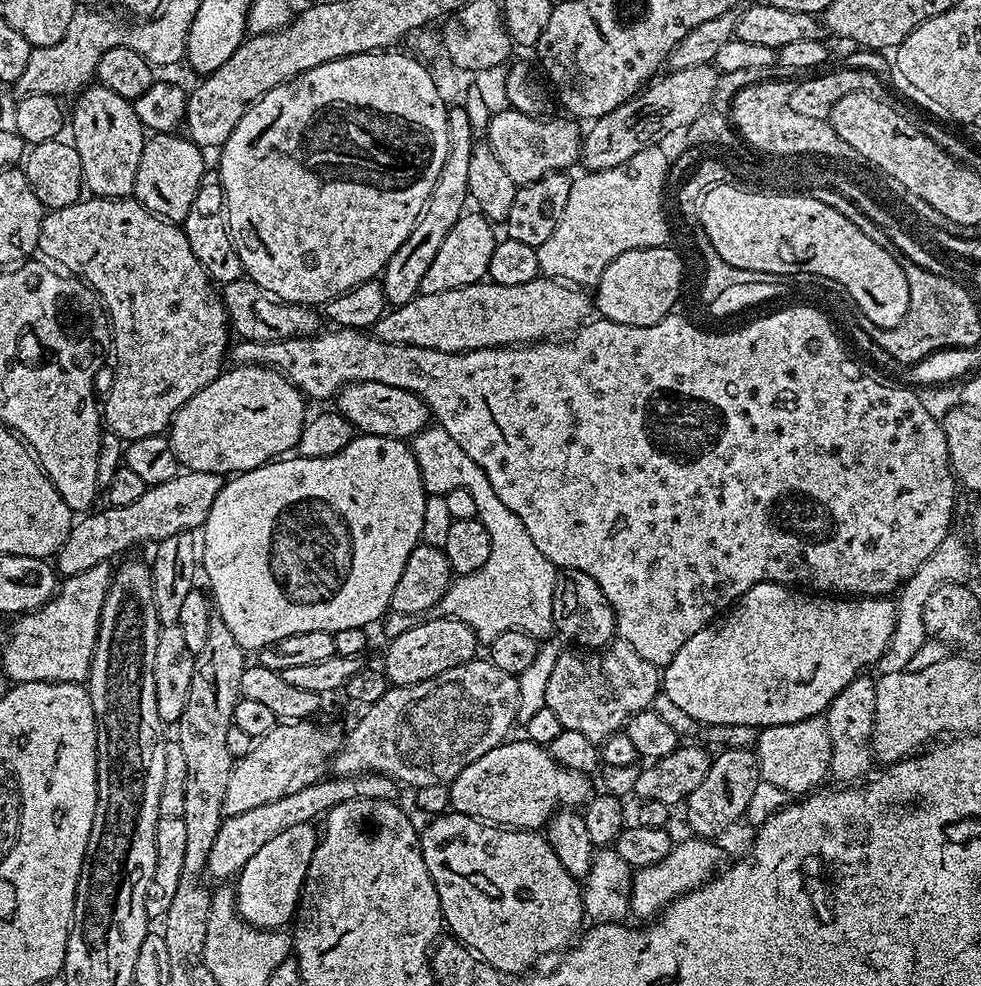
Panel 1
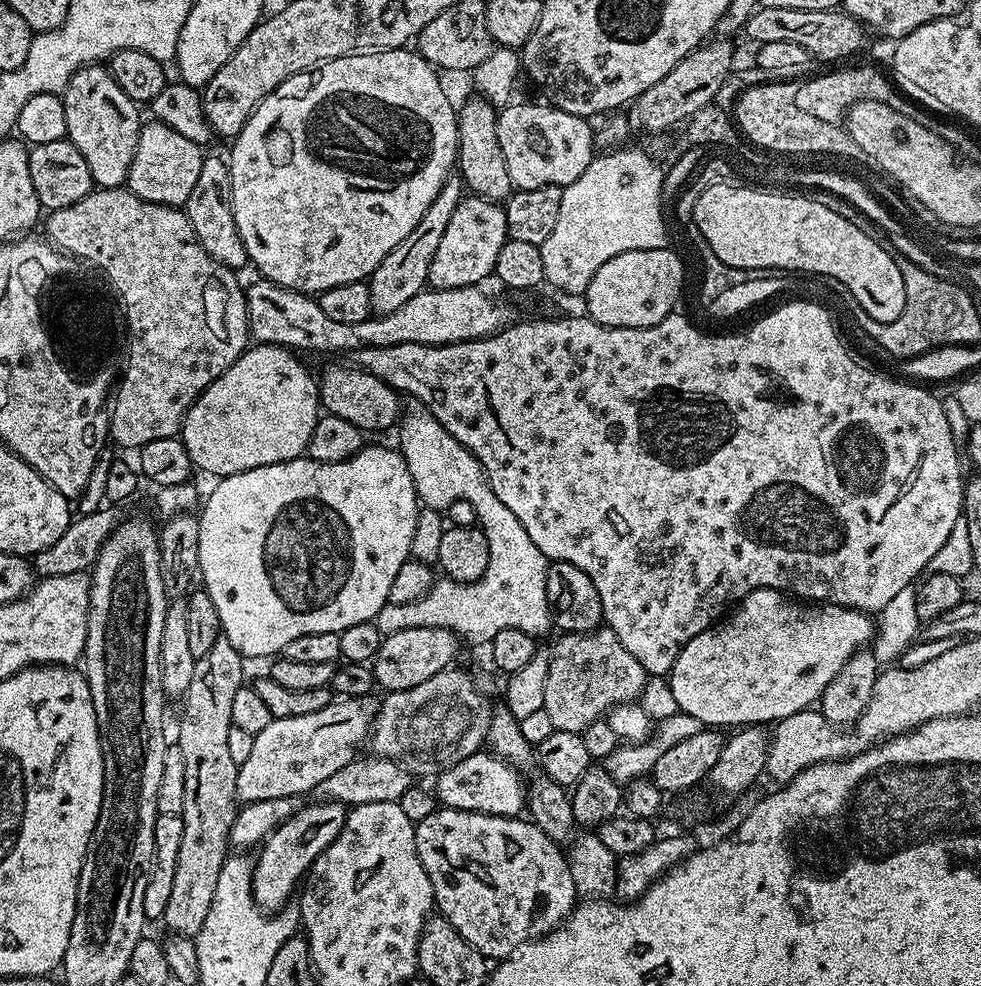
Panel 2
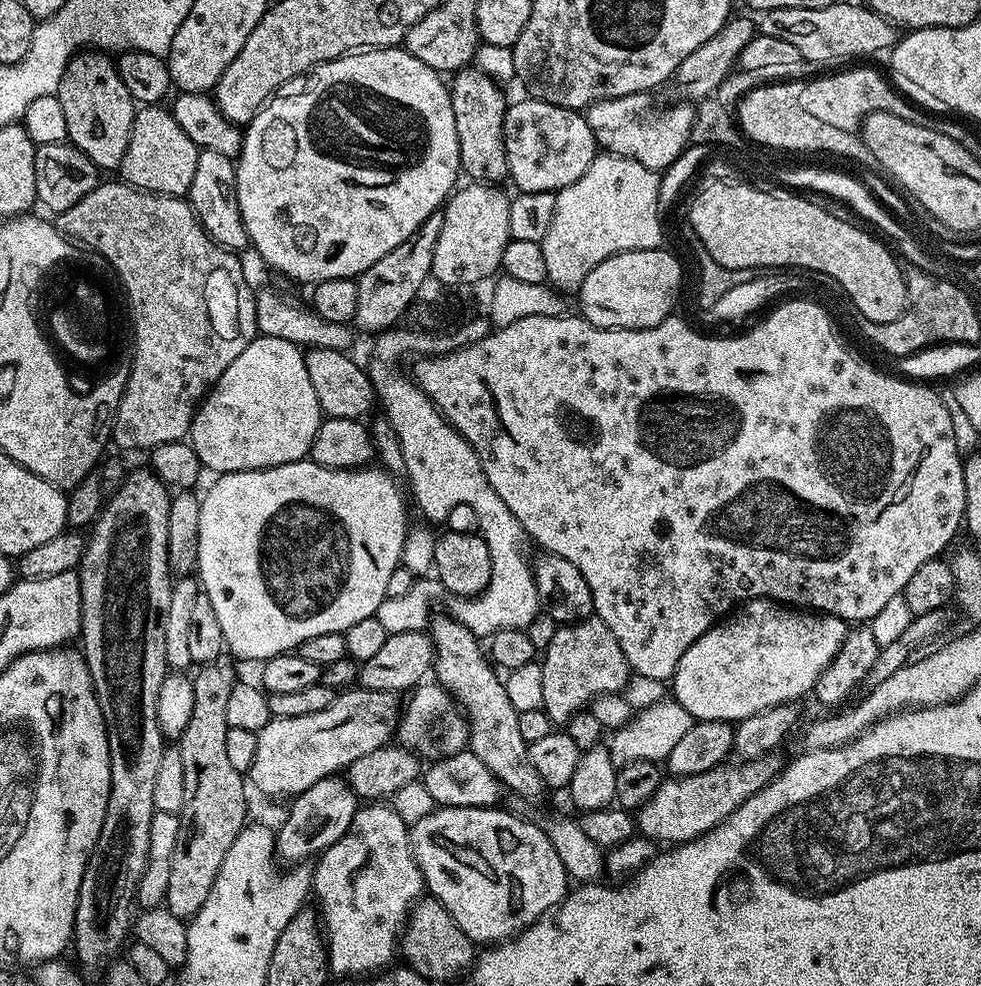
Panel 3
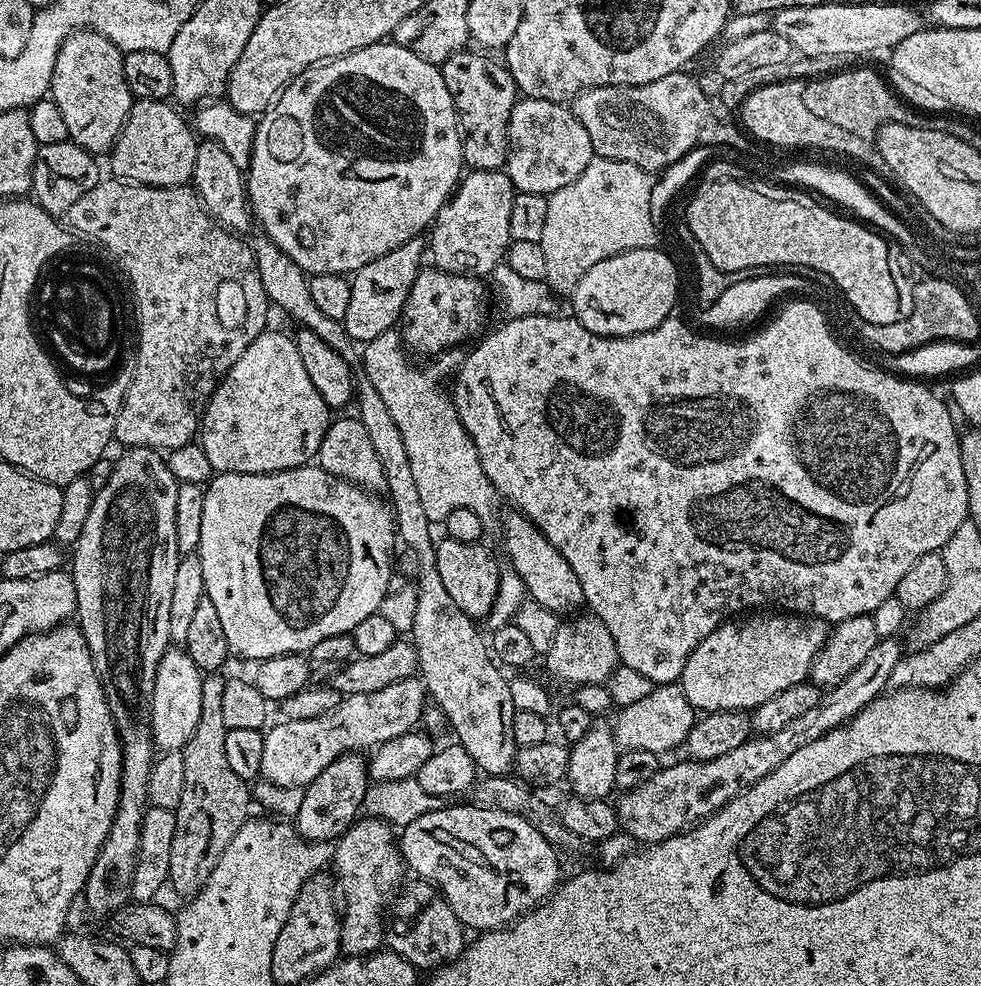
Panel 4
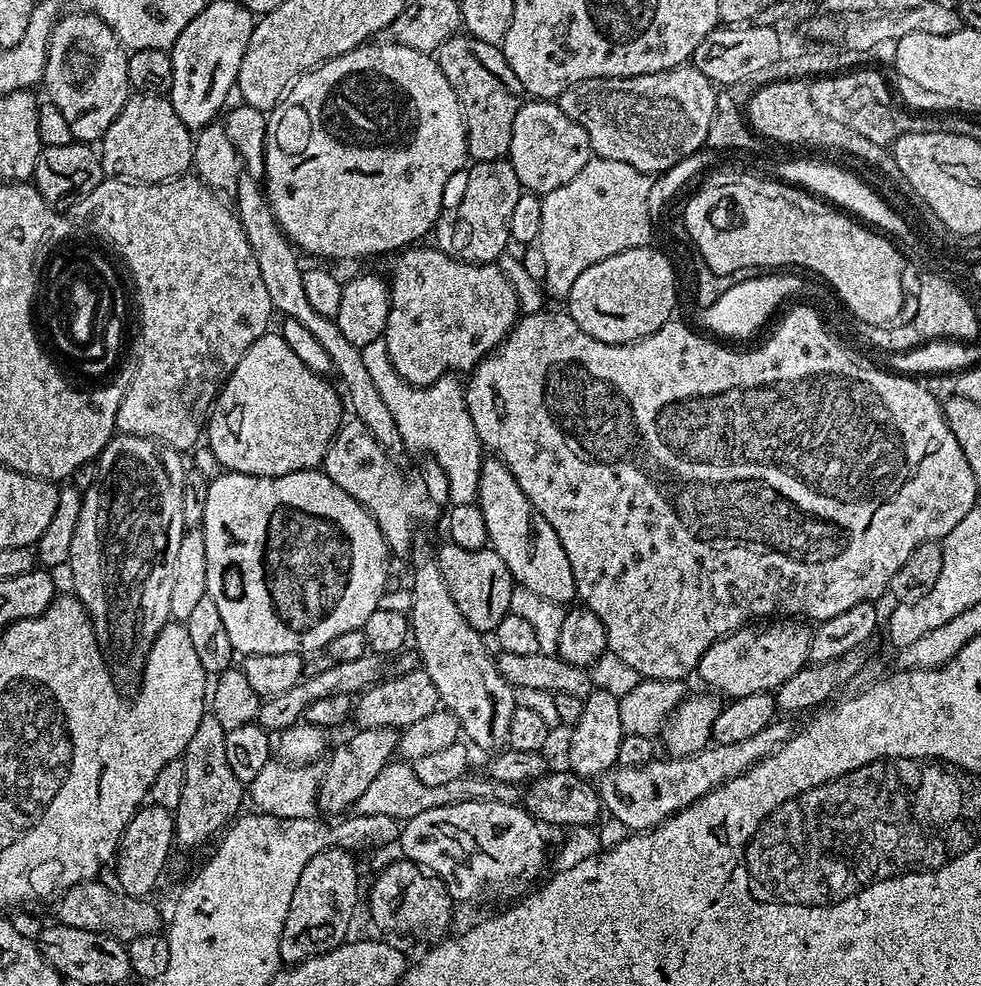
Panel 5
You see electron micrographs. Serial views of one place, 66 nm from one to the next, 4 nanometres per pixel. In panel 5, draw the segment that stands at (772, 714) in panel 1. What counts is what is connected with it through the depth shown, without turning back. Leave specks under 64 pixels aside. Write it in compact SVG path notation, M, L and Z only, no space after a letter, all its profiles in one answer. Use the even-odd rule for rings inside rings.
M772 618L767 622L756 622L751 626L739 628L736 632L723 636L706 654L702 654L698 665L698 676L709 684L713 693L719 694L724 698L735 698L737 696L749 696L759 692L772 692L780 688L786 678L798 674L809 663L808 651L812 633L807 623L801 622L796 618Z

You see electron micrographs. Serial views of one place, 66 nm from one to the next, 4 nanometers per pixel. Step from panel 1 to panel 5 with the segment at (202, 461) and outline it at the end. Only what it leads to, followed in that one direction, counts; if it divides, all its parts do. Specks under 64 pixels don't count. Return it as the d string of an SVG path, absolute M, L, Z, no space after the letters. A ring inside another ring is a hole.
M269 330L248 347L246 354L242 354L242 362L238 362L217 394L206 425L206 446L214 450L214 458L218 458L221 469L229 472L281 476L319 469L330 442L346 416L341 393L333 384L321 373L310 370L310 366L294 355L294 350L286 346L279 334Z

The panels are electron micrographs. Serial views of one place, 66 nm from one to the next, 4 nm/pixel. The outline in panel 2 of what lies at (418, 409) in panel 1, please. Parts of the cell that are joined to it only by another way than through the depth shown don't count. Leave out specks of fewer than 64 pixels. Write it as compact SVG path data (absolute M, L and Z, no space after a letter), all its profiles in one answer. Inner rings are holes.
M332 364L324 373L319 373L318 387L320 390L320 407L327 415L346 418L346 422L354 422L361 432L371 434L371 432L384 432L387 428L395 429L402 415L402 396L395 388L392 388L382 378L370 374L365 368L351 366L347 368L344 364Z

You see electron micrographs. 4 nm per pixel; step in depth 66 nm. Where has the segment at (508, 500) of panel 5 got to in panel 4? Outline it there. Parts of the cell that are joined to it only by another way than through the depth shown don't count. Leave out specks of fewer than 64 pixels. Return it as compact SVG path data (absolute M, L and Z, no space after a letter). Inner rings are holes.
M519 510L509 511L504 520L504 552L508 555L511 571L522 578L524 591L534 602L546 606L546 610L564 618L576 614L585 607L582 594L582 582L578 582L578 574L570 570L570 562L562 558L558 550L538 531L532 521Z

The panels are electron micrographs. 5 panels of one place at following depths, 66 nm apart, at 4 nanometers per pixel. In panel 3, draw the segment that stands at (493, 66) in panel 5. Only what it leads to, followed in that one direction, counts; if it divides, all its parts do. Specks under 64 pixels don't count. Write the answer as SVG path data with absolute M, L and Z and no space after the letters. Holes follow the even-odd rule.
M476 66L460 69L450 80L454 126L458 130L460 170L469 181L496 184L508 174L506 142L504 141L504 116L508 113L509 101L504 92Z

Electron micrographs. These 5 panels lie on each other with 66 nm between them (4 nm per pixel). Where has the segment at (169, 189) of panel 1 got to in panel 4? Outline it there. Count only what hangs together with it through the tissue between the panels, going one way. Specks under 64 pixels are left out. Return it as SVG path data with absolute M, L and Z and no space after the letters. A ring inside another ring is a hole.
M136 100L132 105L130 114L126 118L126 122L122 126L120 131L120 137L116 139L116 143L112 145L110 149L110 157L112 156L112 172L111 175L117 180L126 180L130 184L149 184L152 188L179 188L187 185L191 181L194 174L194 154L196 153L196 146L198 143L198 137L193 129L193 125L183 120L174 109L171 108L171 103L163 100Z

